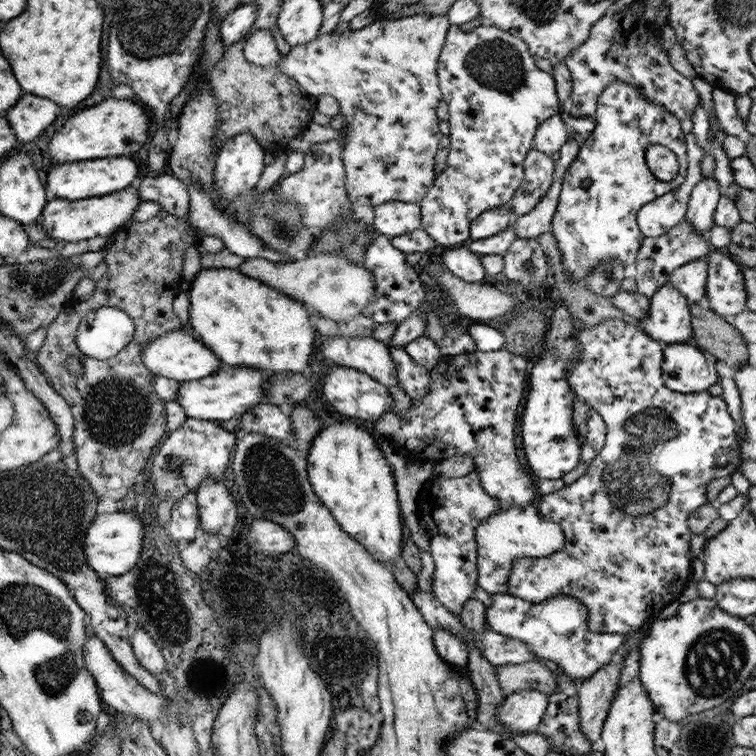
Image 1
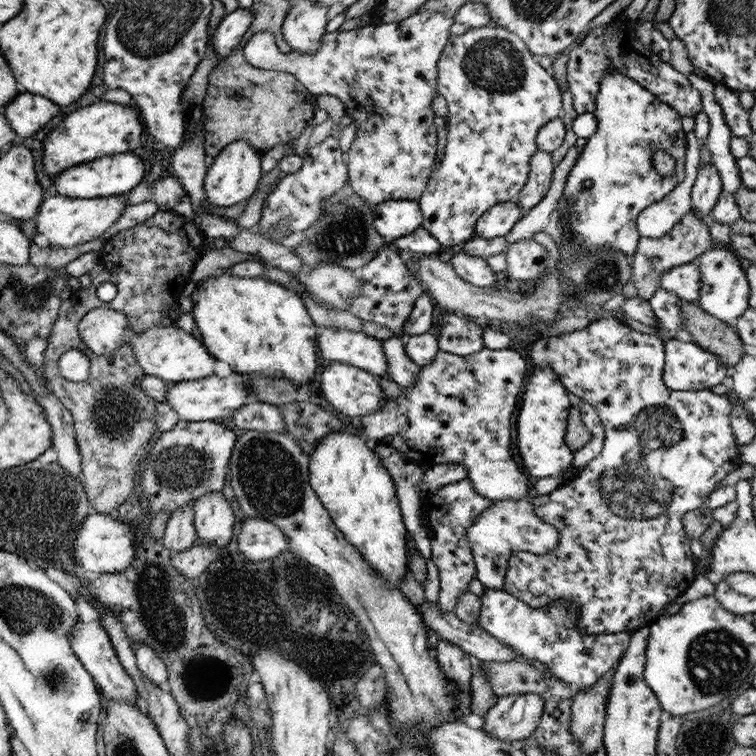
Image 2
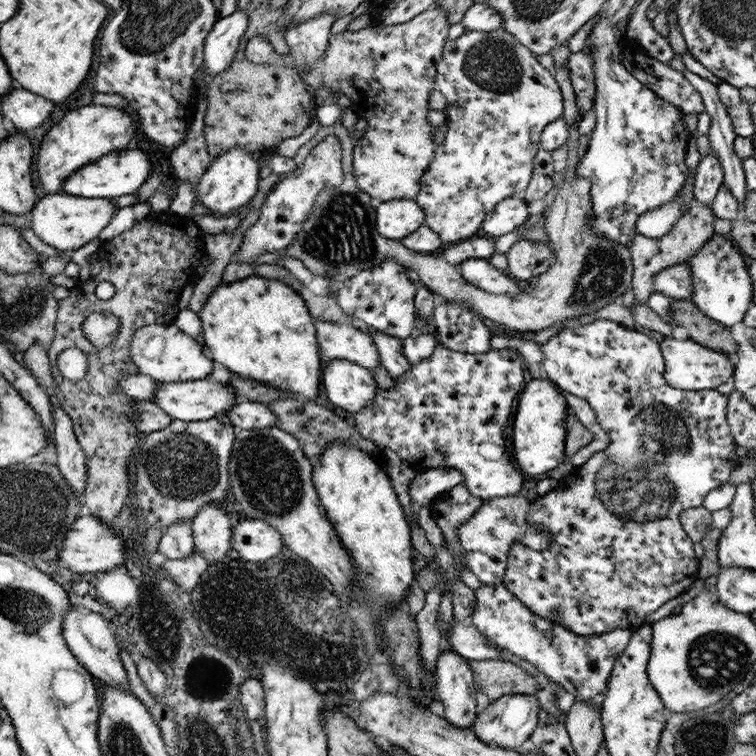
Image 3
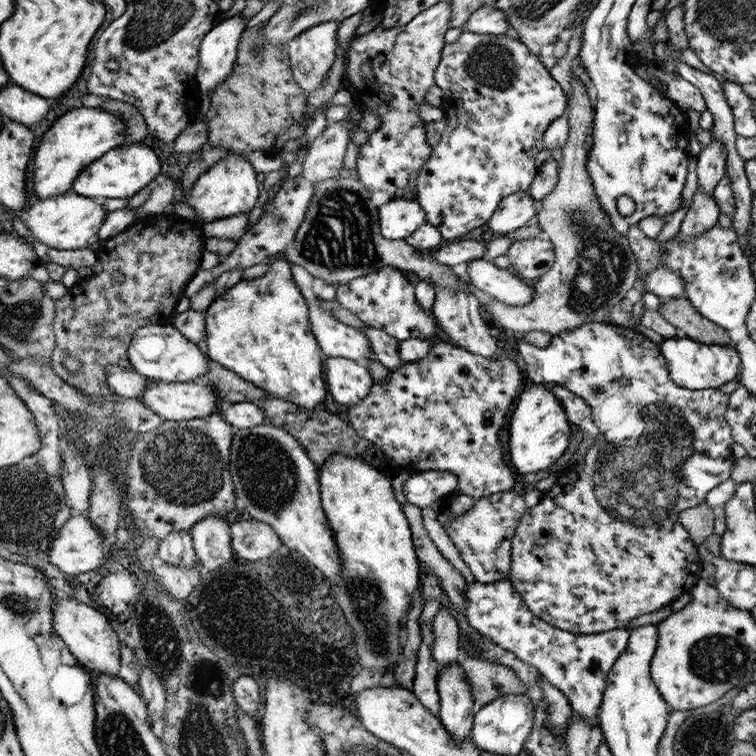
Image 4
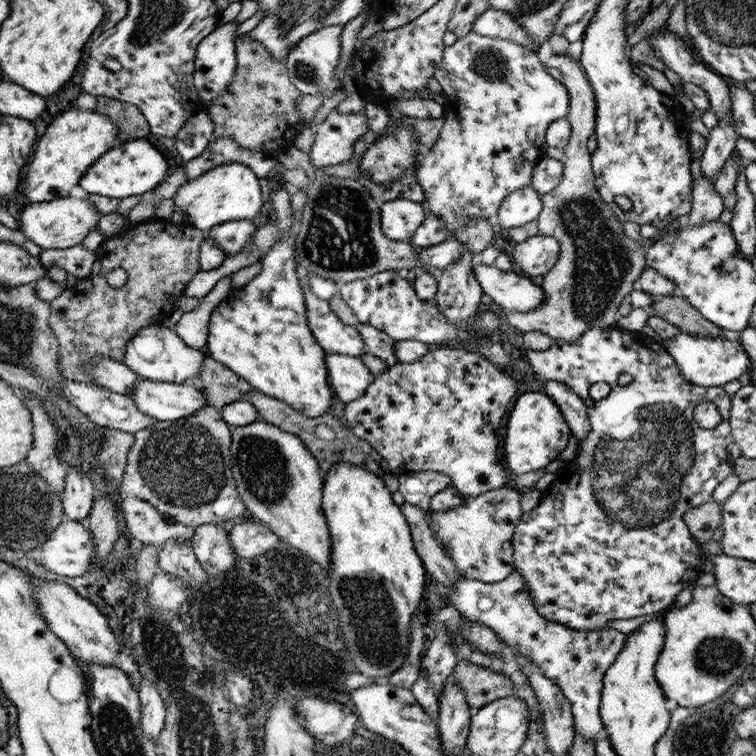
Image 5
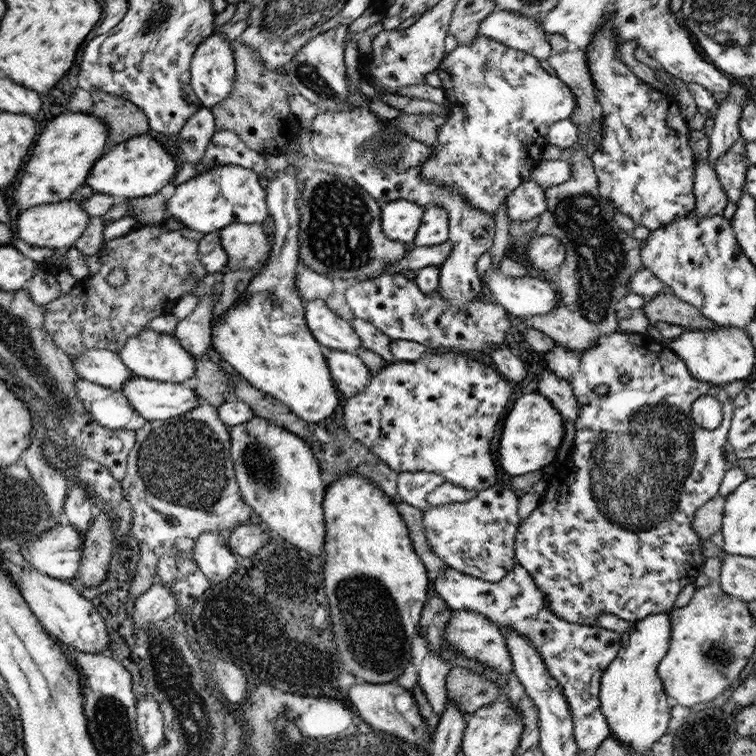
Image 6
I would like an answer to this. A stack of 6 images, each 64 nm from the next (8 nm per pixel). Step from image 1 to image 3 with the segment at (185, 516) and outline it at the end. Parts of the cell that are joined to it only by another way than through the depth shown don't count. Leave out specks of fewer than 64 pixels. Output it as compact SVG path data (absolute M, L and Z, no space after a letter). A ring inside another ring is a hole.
M190 520L176 522L169 527L159 541L163 560L182 560L195 552L194 536Z

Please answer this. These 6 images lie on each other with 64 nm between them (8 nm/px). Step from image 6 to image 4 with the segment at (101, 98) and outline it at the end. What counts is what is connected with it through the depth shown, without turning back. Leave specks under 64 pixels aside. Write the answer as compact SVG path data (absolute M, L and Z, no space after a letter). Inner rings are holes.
M106 99L99 108L106 110L106 112L112 112L114 116L120 116L122 120L127 122L126 144L142 143L142 140L148 136L146 121L136 106L124 101Z

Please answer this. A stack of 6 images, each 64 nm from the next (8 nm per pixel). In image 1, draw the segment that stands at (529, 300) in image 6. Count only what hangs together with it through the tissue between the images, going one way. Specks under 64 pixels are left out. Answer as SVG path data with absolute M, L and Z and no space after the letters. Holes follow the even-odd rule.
M456 246L443 252L440 264L466 282L489 285L490 279L486 276L484 265L480 263L480 257L470 252L466 246Z

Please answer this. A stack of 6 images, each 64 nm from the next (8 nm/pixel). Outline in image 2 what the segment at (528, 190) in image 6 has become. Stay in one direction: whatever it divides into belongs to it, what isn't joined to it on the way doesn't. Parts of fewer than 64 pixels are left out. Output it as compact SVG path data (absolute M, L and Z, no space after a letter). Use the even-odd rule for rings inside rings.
M516 199L498 203L476 220L474 236L488 239L506 236L523 215Z

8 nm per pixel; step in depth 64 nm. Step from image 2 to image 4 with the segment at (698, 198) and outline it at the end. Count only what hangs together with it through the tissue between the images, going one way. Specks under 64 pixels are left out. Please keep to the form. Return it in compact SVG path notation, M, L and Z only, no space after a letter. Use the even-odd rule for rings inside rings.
M712 139L711 144L702 149L696 157L698 187L700 191L712 195L716 185L725 175L726 153L722 141Z

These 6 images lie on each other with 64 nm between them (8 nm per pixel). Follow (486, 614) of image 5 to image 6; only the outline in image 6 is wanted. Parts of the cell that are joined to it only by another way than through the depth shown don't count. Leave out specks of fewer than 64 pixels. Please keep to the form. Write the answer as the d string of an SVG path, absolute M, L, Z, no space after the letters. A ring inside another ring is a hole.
M514 563L506 576L498 582L486 582L462 574L452 567L440 569L431 579L430 586L453 611L470 610L490 619L492 624L500 628L504 625L512 627L538 649L548 673L560 683L568 701L579 750L593 753L602 740L611 736L610 727L600 708L599 694L602 673L616 658L622 646L620 633L599 627L598 624L570 623L557 616L543 602L543 596L537 590L538 585L520 564Z

